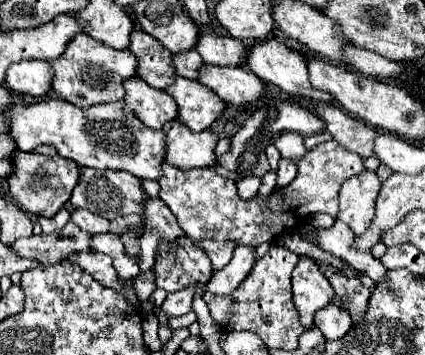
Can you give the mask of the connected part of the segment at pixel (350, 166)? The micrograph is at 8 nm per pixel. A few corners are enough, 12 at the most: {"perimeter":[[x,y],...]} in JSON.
{"perimeter":[[333,140],[271,196],[211,168],[161,164],[159,198],[193,240],[259,246],[337,214],[363,158]]}

